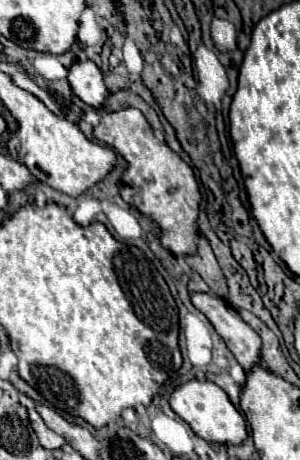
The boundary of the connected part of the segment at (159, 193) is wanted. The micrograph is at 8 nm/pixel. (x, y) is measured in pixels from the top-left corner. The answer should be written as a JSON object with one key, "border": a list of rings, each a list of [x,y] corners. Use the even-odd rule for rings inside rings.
{"border":[[[134,107],[102,113],[100,123],[94,127],[94,137],[124,157],[128,167],[120,177],[120,195],[128,205],[160,227],[162,247],[172,253],[194,253],[200,189],[190,165],[186,165],[166,143],[154,137],[148,121]]]}

